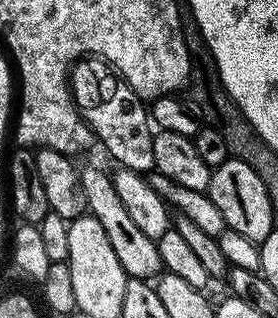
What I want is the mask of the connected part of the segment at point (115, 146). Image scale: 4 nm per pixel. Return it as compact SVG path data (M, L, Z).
M85 56L70 71L70 97L80 115L92 129L93 135L108 149L112 158L120 161L126 170L148 172L154 167L154 133L150 110L145 99L128 87L127 82L115 73L99 56Z

